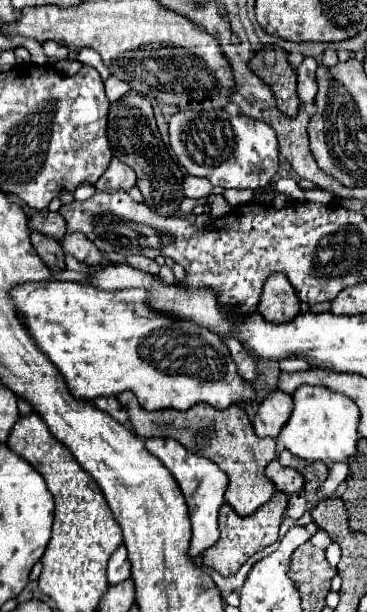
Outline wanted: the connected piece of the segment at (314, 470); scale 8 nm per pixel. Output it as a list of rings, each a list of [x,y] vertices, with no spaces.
[[[283,451],[279,455],[279,461],[285,467],[293,467],[295,471],[299,471],[301,475],[305,475],[305,487],[309,491],[305,491],[307,501],[313,505],[317,503],[317,489],[321,487],[321,483],[327,479],[327,465],[325,463],[305,463],[305,459],[293,459],[293,455],[289,455],[289,451]]]

